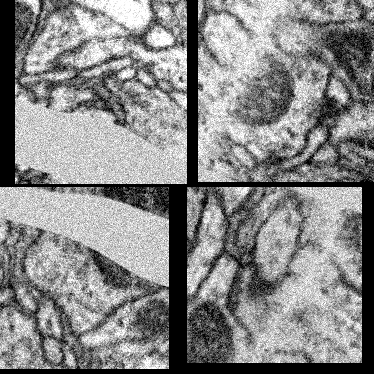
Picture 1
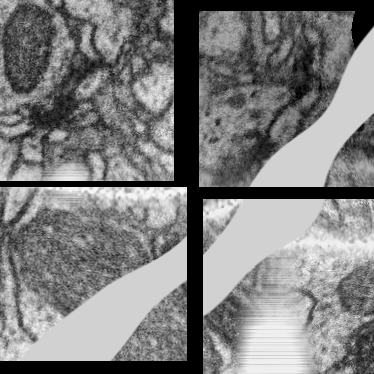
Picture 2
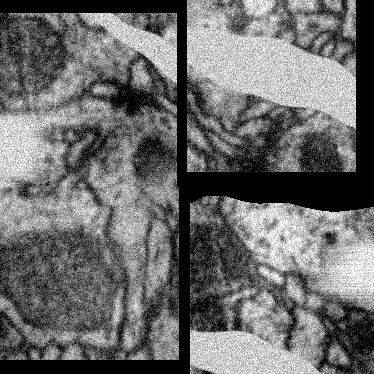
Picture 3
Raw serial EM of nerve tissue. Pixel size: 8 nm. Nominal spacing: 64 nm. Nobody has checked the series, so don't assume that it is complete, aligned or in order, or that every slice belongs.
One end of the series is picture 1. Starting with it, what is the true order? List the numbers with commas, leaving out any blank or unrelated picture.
1, 3, 2

